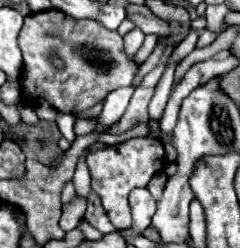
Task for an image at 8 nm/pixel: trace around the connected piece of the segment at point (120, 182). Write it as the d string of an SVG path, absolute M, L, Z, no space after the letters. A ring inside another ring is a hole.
M133 138L117 146L107 146L97 152L87 154L87 166L91 172L91 186L99 194L101 204L117 230L131 228L131 208L127 196L133 188L143 188L155 176L155 172L163 170L165 150L159 138Z

